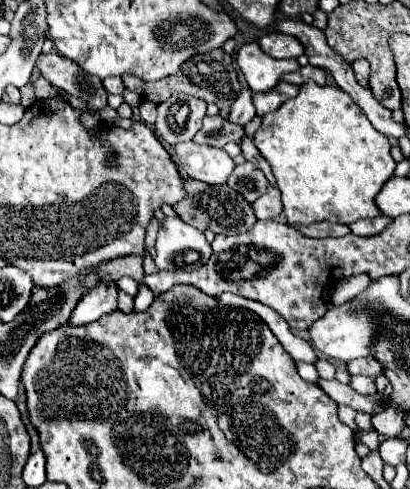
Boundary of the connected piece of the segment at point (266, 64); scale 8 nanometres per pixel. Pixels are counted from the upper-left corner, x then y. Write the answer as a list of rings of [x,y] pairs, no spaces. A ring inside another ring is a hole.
[[[257,42],[243,44],[237,52],[237,64],[253,92],[269,92],[287,72],[297,72],[297,60],[275,60],[265,54]]]

